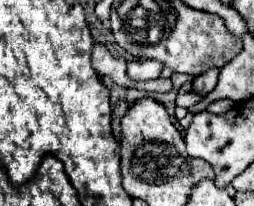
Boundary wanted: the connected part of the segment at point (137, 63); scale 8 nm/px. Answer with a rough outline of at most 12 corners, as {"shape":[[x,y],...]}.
{"shape":[[158,60],[128,64],[132,80],[158,78],[164,64]]}

